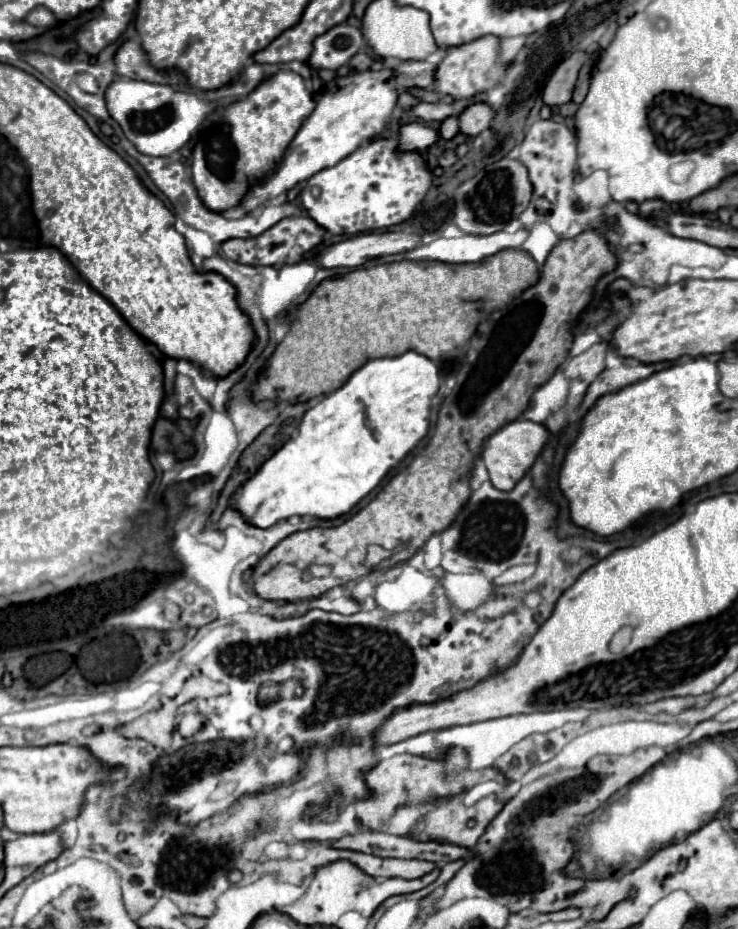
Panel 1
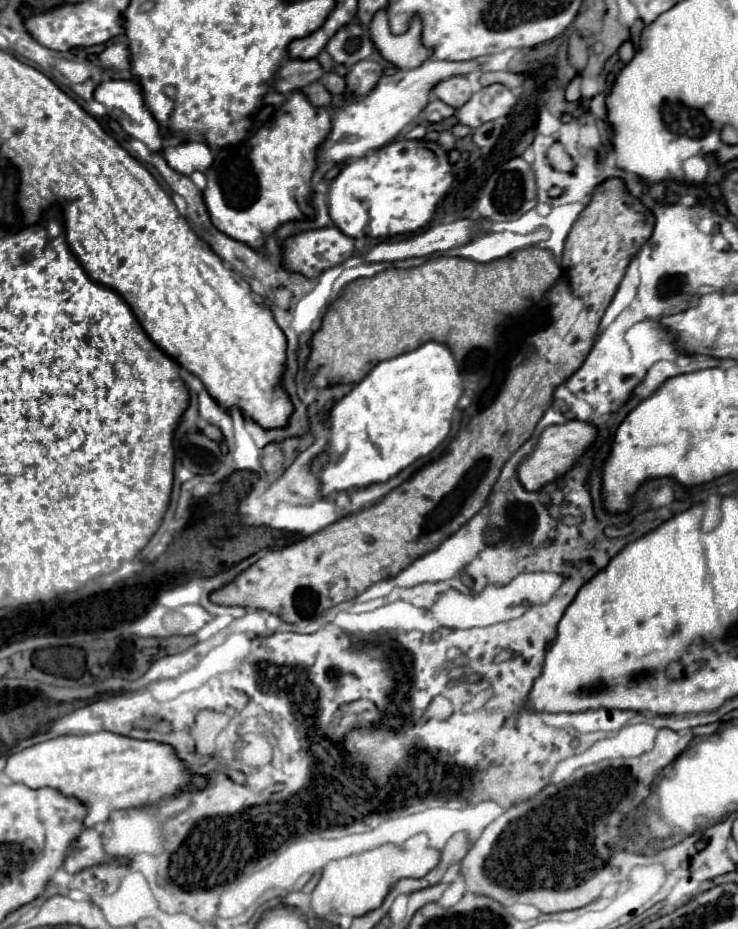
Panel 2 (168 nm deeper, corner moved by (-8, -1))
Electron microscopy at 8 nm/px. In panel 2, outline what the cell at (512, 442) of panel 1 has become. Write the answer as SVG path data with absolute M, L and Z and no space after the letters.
M567 421L563 425L547 427L537 437L537 443L535 443L533 451L529 455L525 455L523 461L517 467L517 479L523 485L523 489L537 491L545 483L563 475L563 469L567 469L567 465L573 465L577 461L577 457L593 443L595 435L597 435L595 427L591 423L583 423L583 421Z

